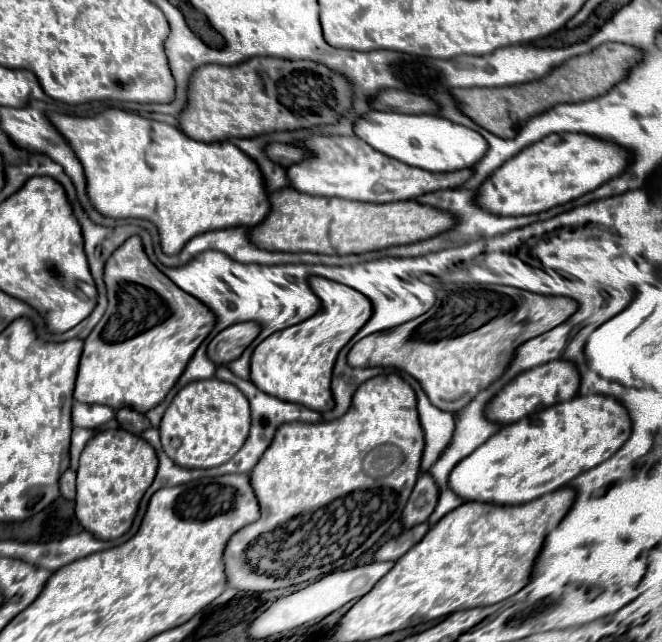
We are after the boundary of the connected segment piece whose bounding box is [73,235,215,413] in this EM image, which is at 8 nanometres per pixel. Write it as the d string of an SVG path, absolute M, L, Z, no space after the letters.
M139 235L129 237L107 259L105 285L109 307L85 339L73 395L89 405L107 403L113 409L125 405L147 413L177 383L197 347L213 331L215 317L149 261Z

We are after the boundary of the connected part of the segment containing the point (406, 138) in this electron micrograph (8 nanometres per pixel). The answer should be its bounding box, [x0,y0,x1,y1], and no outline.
[355,111,487,171]

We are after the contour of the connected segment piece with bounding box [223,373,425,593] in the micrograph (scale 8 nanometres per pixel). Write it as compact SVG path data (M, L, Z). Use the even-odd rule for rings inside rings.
M393 373L365 381L355 391L349 411L339 419L281 425L275 433L273 445L251 471L251 485L261 505L261 517L255 523L239 529L225 549L223 561L229 587L253 593L273 591L313 581L341 569L347 563L353 563L361 553L379 541L379 537L391 527L389 523L401 517L411 489L421 473L421 447L425 447L425 439L421 439L421 423L417 423L415 391L407 381ZM379 445L399 447L405 459L391 475L375 479L363 473L363 459ZM283 551L289 551L289 559L279 559Z

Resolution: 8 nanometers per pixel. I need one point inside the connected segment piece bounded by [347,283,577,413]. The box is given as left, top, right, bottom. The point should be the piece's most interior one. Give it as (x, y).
(453, 363)

